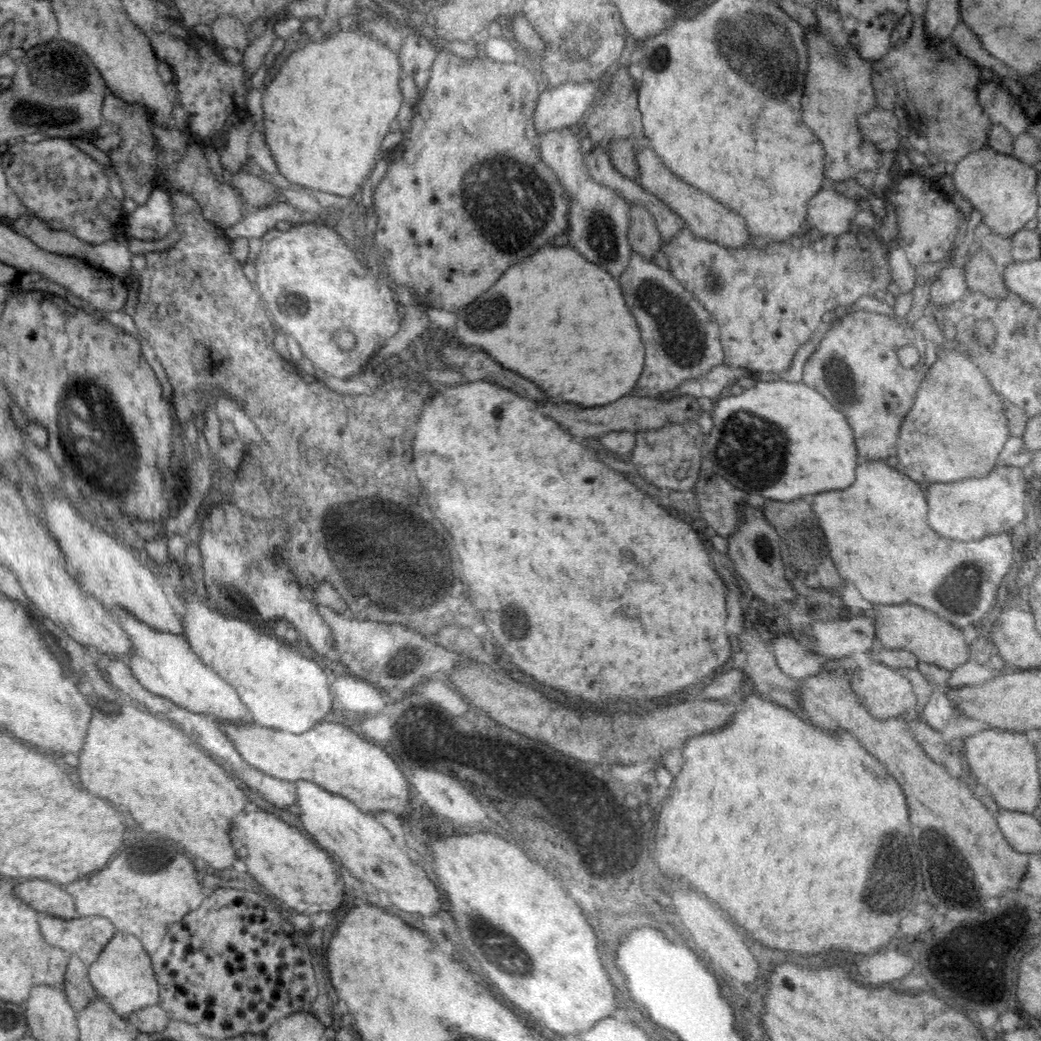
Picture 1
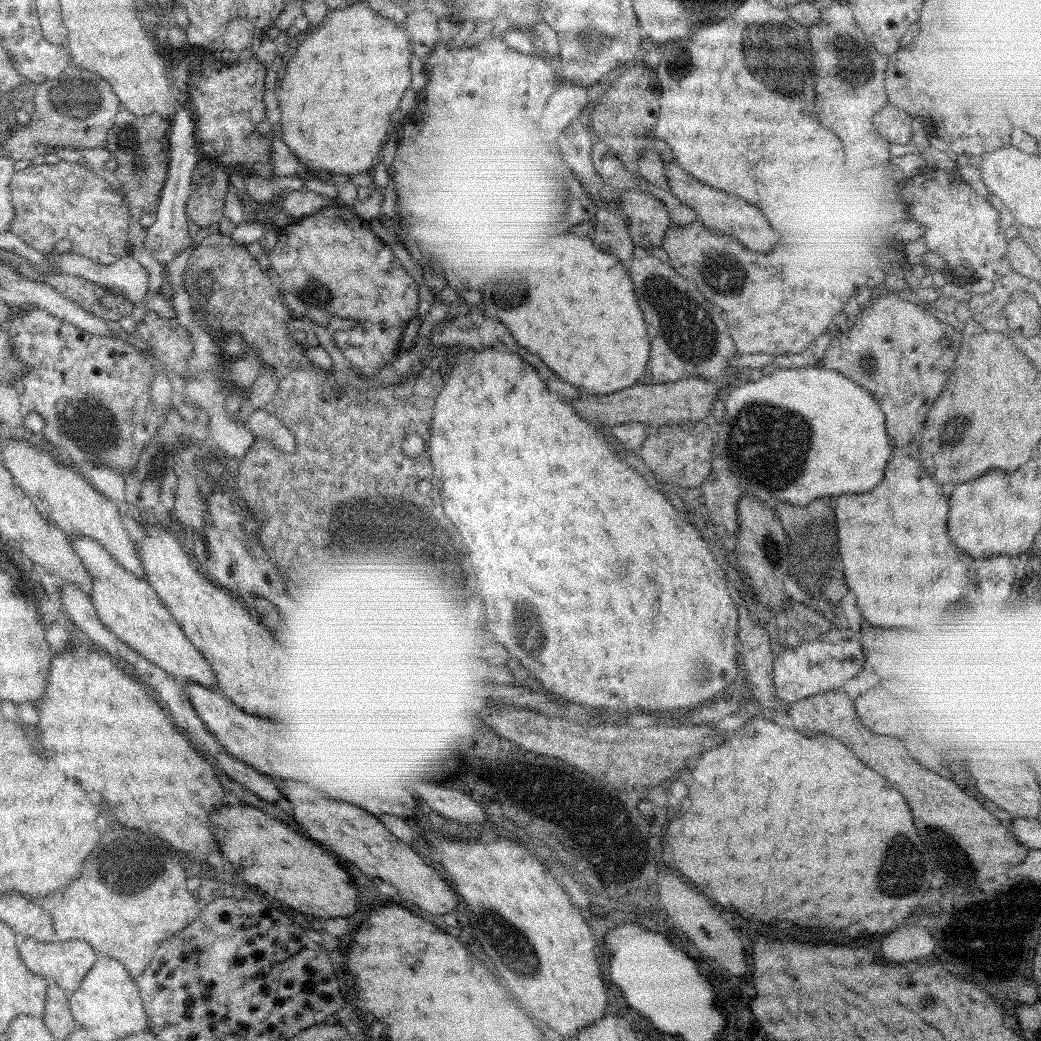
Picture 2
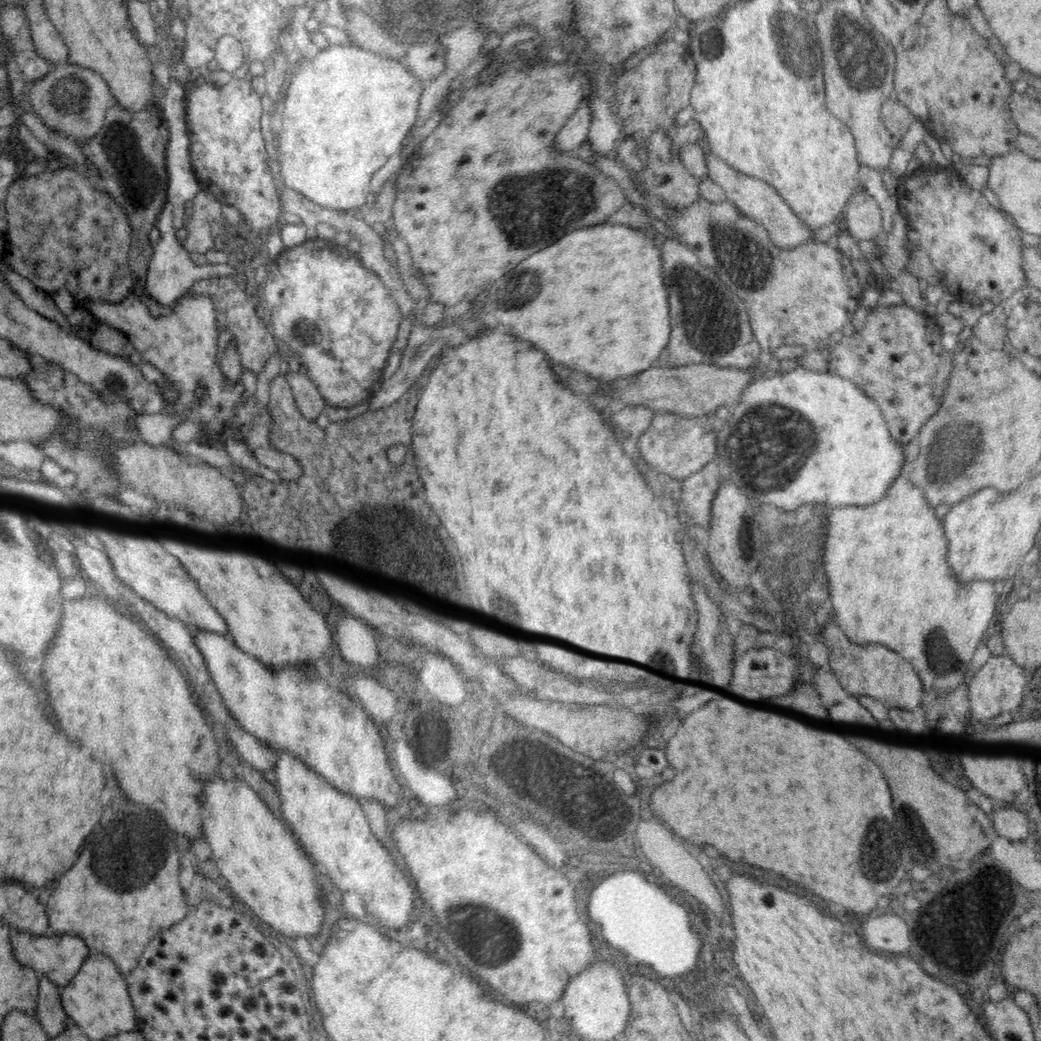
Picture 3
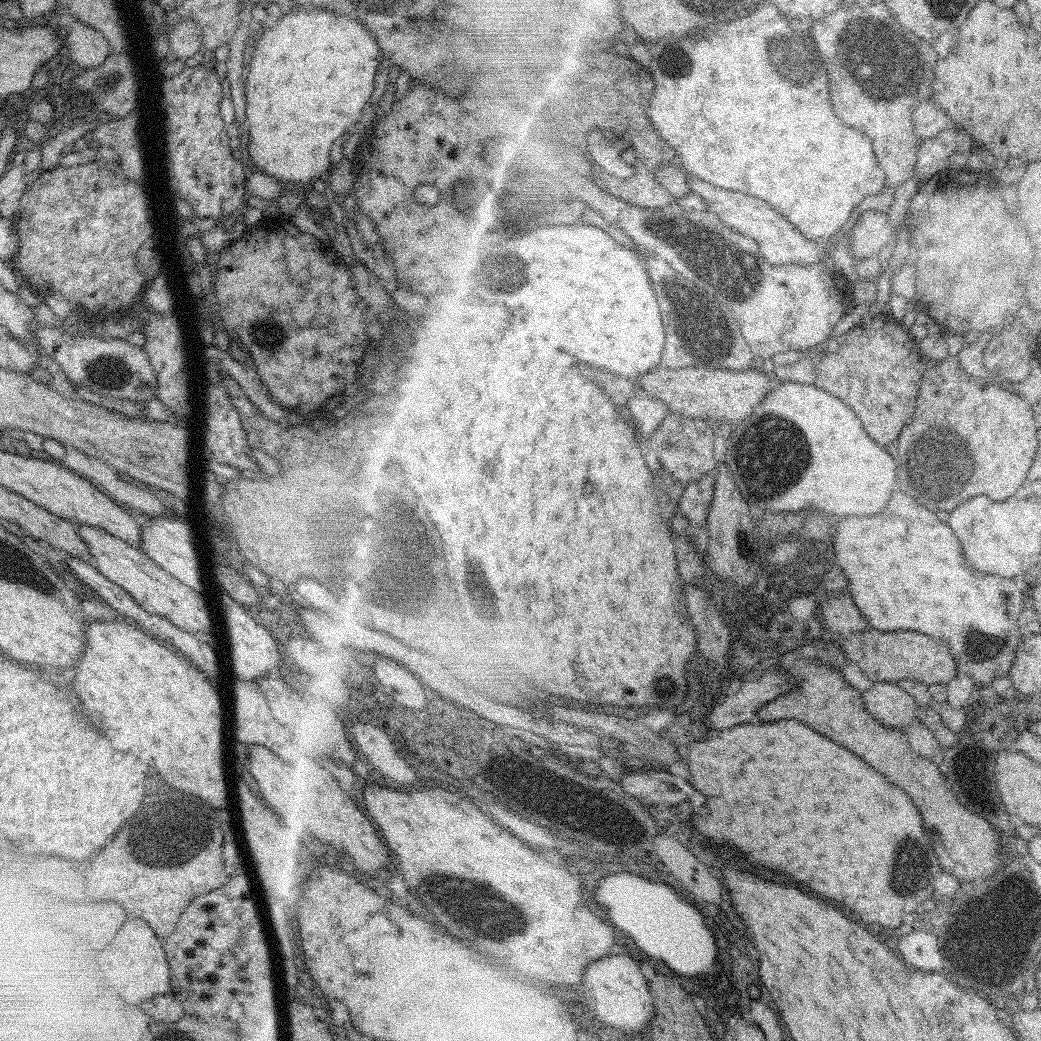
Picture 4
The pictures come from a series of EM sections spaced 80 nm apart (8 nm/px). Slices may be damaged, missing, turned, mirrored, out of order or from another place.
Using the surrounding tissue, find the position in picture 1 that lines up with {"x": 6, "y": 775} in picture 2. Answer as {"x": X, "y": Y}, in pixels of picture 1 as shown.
{"x": 38, "y": 795}

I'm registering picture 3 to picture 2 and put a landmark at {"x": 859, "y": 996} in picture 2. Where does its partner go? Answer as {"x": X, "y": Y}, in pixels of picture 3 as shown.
{"x": 833, "y": 976}

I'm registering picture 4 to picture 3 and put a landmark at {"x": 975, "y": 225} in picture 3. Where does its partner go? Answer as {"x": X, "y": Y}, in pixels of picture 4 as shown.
{"x": 983, "y": 240}

